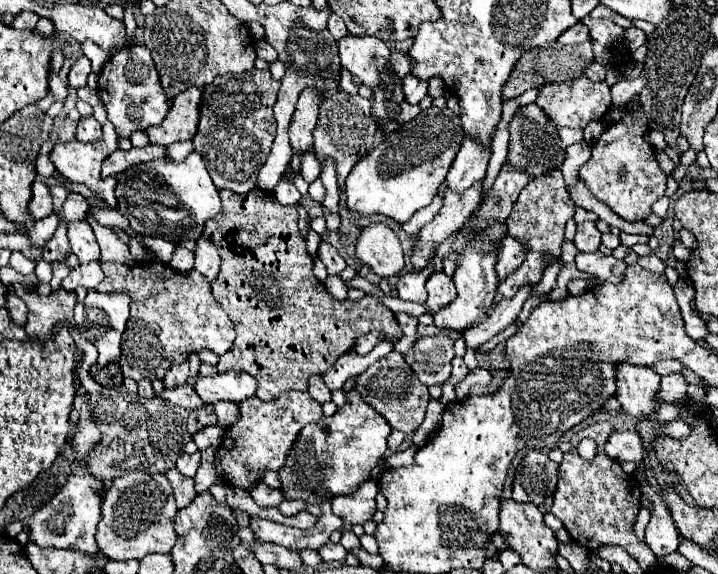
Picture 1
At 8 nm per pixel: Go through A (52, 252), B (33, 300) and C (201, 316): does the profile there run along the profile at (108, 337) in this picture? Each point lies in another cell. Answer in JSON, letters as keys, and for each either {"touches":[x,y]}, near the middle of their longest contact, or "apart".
{"A":"apart","B":{"touches":[73,313]},"C":{"touches":[127,320]}}

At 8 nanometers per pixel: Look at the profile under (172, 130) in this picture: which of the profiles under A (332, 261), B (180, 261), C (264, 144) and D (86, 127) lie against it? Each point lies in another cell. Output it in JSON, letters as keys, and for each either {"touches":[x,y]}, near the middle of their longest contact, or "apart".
{"A":"apart","B":"apart","C":{"touches":[198,113]},"D":"apart"}

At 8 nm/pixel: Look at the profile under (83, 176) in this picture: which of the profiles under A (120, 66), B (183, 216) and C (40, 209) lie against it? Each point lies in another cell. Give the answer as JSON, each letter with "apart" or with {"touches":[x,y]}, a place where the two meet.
{"A":{"touches":[108,118]},"B":{"touches":[114,192]},"C":"apart"}

